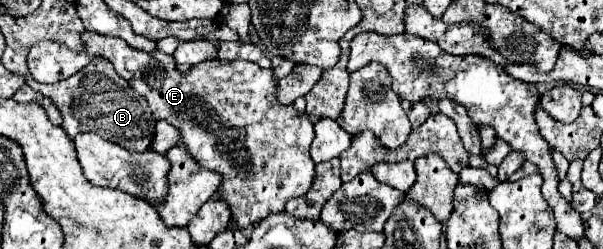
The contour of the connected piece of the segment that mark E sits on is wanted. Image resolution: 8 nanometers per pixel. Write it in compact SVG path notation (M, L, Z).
M83 32L81 42L83 42L83 52L69 50L65 44L53 40L37 42L27 58L31 76L37 82L53 84L57 80L71 78L95 58L109 60L115 66L117 74L125 78L137 94L145 96L157 120L169 120L169 124L181 130L181 142L185 142L193 158L203 168L217 170L223 174L223 184L219 188L219 194L229 204L231 214L241 230L261 222L265 216L273 212L281 212L289 198L305 196L311 190L315 180L315 162L309 156L309 146L313 142L313 122L305 112L297 112L293 104L285 106L277 100L277 78L273 76L273 70L257 68L257 64L249 64L247 60L235 60L235 62L209 60L191 68L183 76L177 70L173 56L161 50L151 50L151 52L135 50L123 40L101 36L95 32Z

